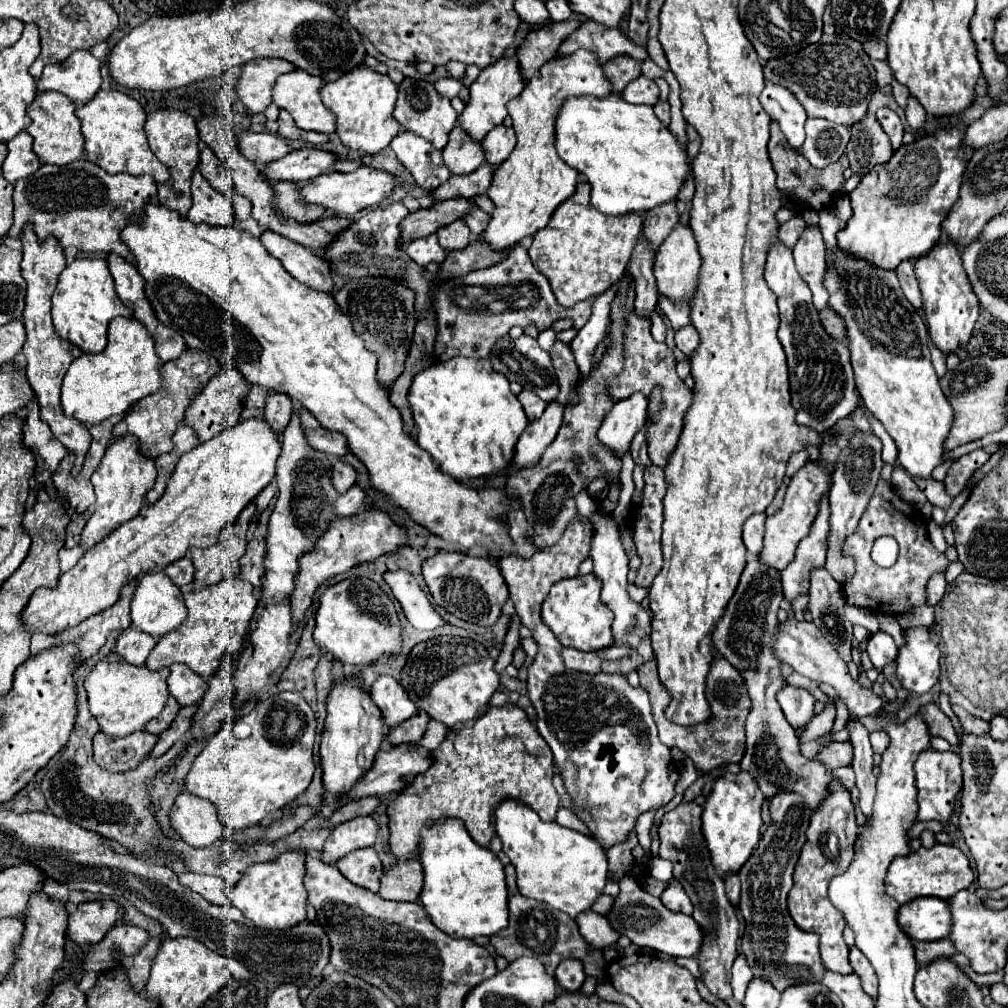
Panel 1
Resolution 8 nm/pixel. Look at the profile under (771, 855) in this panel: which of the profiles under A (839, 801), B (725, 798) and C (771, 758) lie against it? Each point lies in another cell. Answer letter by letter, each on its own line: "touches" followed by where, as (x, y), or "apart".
A: touches (790, 890)
B: touches (751, 853)
C: touches (794, 793)

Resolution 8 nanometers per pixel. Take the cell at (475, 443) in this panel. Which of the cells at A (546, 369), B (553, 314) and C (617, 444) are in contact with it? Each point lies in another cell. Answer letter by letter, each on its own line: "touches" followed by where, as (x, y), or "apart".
A: touches (498, 371)
B: touches (463, 355)
C: apart

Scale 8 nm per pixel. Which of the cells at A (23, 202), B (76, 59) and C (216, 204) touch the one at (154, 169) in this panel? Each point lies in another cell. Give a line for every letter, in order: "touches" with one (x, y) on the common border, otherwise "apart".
A: touches (120, 172)
B: touches (90, 100)
C: apart

